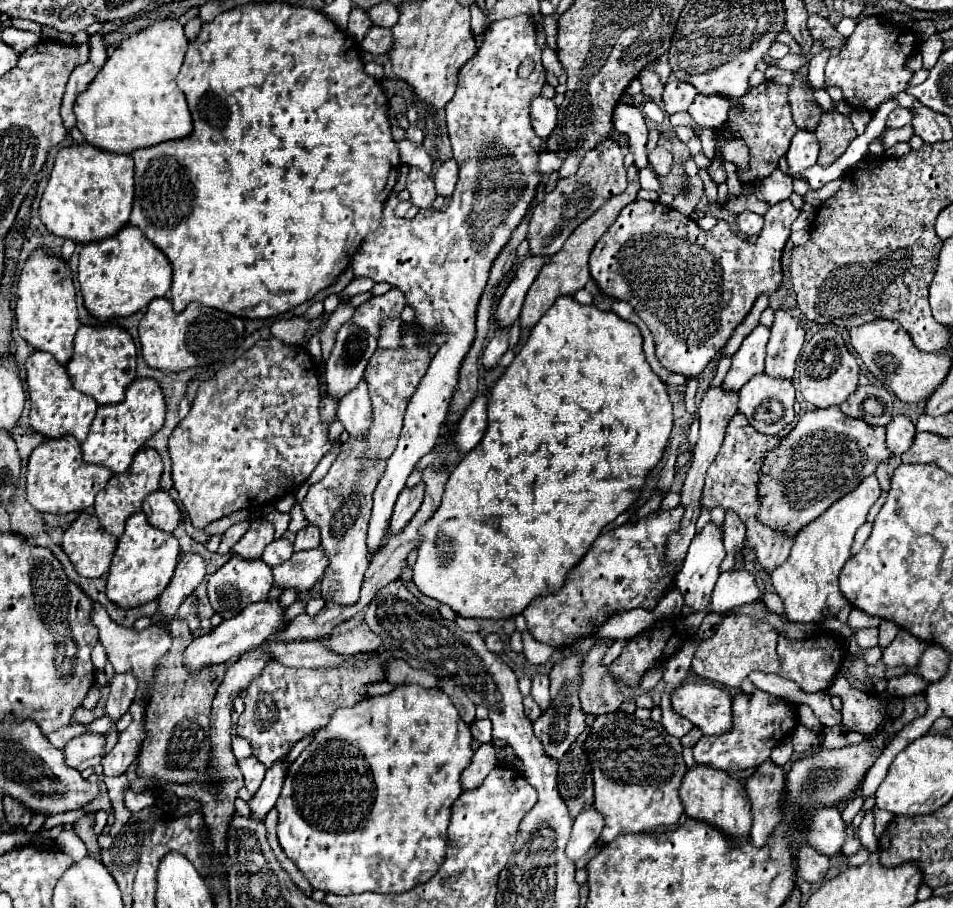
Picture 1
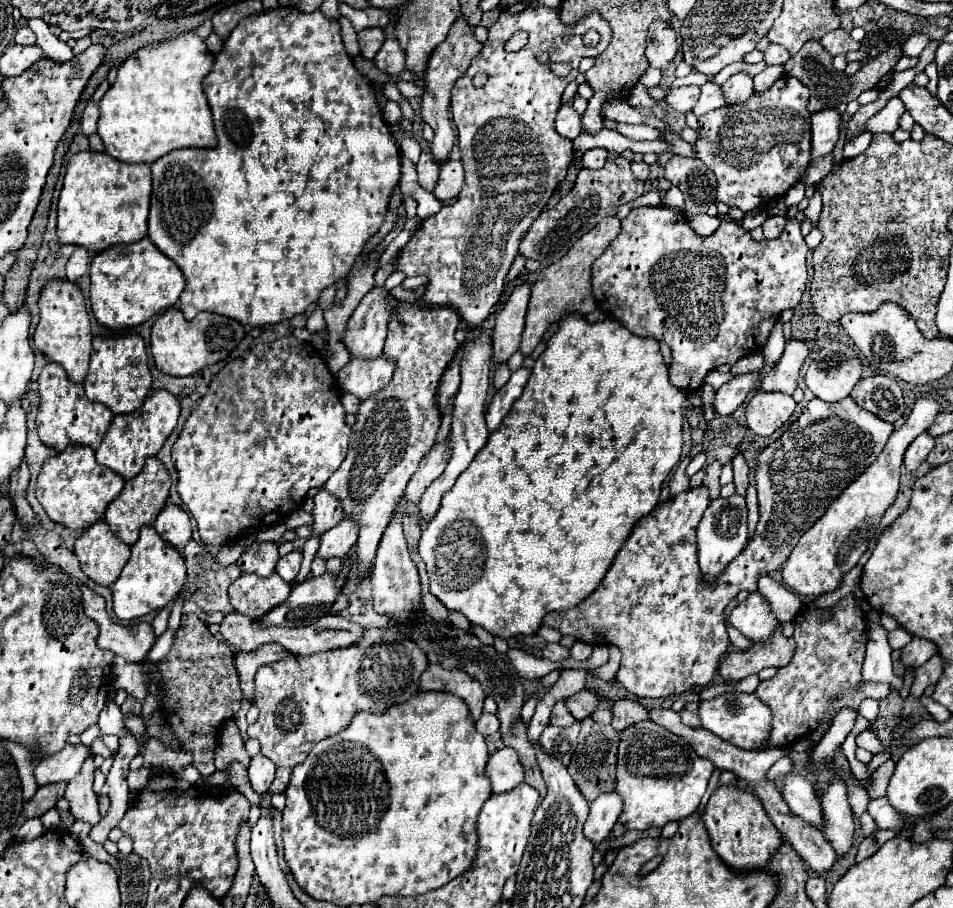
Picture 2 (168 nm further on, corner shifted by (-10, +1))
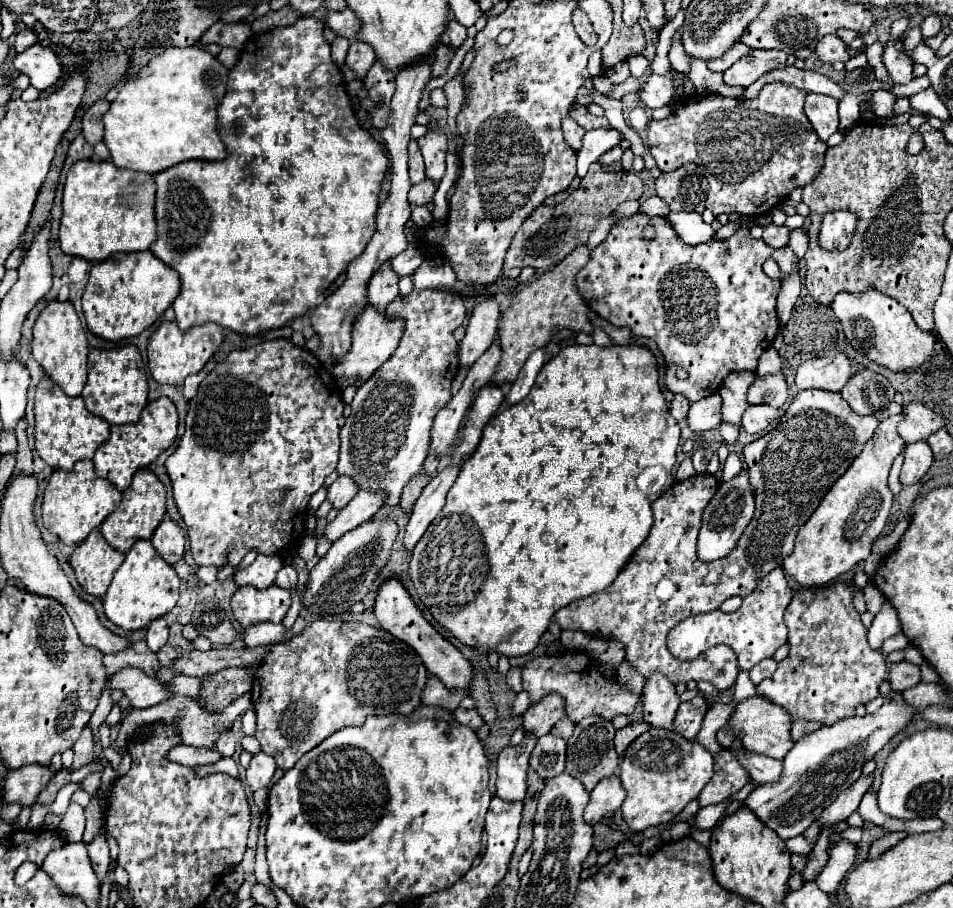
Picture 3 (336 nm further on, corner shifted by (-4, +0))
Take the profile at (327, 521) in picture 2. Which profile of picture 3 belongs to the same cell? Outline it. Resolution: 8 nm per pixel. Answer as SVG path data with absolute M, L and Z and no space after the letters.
M338 477L330 487L328 487L328 501L332 503L332 507L336 511L344 509L348 505L348 501L358 493L354 481L350 477Z

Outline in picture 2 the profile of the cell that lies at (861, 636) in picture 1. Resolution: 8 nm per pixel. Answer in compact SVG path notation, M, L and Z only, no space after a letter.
M896 628L896 630L892 630L892 632L888 634L888 642L890 642L890 646L892 646L894 650L904 648L910 640L912 640L912 634L908 634L904 628Z

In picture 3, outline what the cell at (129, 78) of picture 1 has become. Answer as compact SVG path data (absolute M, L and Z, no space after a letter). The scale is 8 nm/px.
M168 47L162 55L150 59L146 67L142 67L136 75L128 77L122 83L118 97L110 103L110 109L102 117L102 141L110 151L110 161L116 167L154 175L158 171L164 171L166 167L188 159L224 159L226 149L216 131L216 105L226 93L226 77L228 69L220 61L216 61L216 57L212 57L208 51L198 47Z

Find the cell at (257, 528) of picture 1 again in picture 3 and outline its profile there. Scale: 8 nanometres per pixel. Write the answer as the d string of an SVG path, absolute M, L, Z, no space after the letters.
M258 555L252 565L234 573L234 581L236 585L252 585L258 589L266 589L274 583L274 577L282 565L284 563L278 555Z

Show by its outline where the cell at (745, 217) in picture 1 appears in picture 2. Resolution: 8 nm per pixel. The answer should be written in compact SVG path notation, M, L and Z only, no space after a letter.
M770 216L764 224L762 224L762 230L764 230L764 238L778 238L782 234L786 226L786 218L784 216Z

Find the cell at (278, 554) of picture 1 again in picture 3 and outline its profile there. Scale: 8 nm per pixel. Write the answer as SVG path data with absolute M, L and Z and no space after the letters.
M288 563L282 565L282 569L276 575L276 585L282 587L282 589L292 589L296 585L296 581L298 581L296 569L292 565L288 565Z

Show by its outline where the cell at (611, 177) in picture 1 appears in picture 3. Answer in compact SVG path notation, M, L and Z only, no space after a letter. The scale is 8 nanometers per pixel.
M592 163L586 177L580 181L578 189L574 189L566 201L558 205L540 205L518 229L514 235L510 249L506 253L504 269L510 267L534 267L534 269L550 269L558 265L576 245L586 243L590 231L596 227L598 219L606 219L616 207L630 199L640 199L644 191L644 183L630 171L608 173L602 171L600 163Z

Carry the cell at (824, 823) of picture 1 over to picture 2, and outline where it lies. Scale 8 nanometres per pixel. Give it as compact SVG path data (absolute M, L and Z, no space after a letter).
M788 774L784 778L782 786L782 796L788 802L792 814L800 818L808 818L808 822L816 822L816 826L822 828L822 806L820 800L816 798L816 790L812 786L810 778L804 778L800 774Z

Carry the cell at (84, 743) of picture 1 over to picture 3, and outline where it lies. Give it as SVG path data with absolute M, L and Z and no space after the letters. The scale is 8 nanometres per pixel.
M24 765L10 771L4 781L4 801L16 801L24 807L34 805L38 793L50 783L50 777L54 777L54 771L42 765Z

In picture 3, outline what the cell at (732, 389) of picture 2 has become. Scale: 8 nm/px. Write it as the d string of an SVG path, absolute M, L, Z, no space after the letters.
M716 391L714 395L708 395L706 399L700 399L690 405L688 411L688 425L692 431L704 431L704 429L714 429L720 425L722 409L722 397Z

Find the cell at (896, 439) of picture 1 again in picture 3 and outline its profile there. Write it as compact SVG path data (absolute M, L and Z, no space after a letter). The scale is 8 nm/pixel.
M918 441L918 443L910 443L904 449L904 465L902 465L902 473L900 473L900 481L904 485L916 483L920 477L924 477L932 465L932 451L928 447L926 441Z

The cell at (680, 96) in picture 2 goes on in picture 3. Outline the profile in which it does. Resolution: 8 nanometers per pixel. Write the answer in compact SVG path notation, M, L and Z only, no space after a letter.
M650 75L648 81L644 81L640 89L640 99L646 107L656 109L656 107L666 107L674 101L674 85L670 79L660 77L660 75Z

